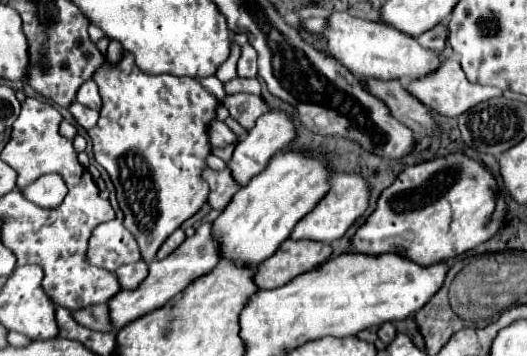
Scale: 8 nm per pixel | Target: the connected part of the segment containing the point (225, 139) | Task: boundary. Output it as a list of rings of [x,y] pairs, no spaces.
[[[214,121],[210,129],[210,141],[214,147],[228,147],[228,145],[238,145],[238,135],[222,121]]]

